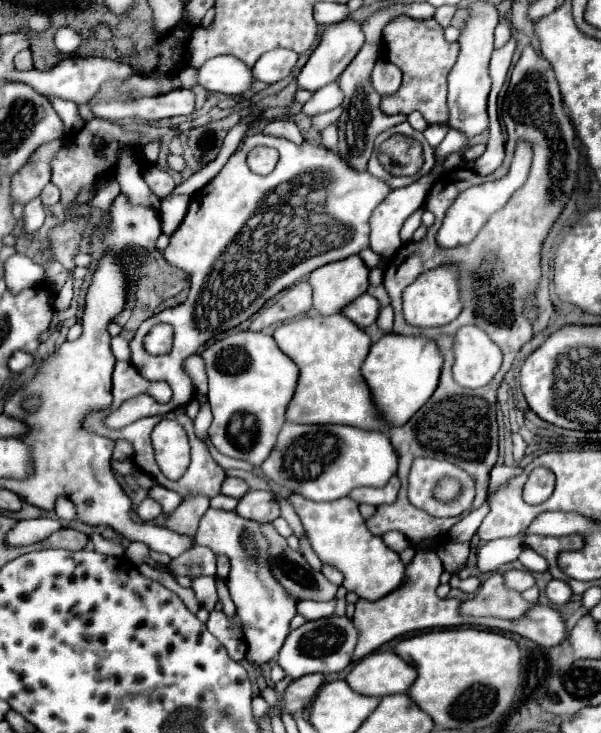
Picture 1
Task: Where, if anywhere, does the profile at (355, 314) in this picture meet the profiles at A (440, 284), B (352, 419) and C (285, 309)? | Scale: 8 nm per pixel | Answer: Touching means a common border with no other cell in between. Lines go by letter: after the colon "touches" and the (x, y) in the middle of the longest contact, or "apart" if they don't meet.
A: apart
B: touches (351, 321)
C: apart

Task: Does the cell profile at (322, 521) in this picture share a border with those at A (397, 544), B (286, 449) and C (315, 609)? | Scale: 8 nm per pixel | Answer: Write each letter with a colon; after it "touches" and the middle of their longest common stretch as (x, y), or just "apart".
A: touches (387, 545)
B: touches (313, 500)
C: apart

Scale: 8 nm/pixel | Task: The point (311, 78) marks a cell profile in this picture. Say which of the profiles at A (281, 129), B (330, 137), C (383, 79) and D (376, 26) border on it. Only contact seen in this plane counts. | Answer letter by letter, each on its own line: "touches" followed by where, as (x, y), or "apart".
A: apart
B: apart
C: apart
D: touches (356, 53)

